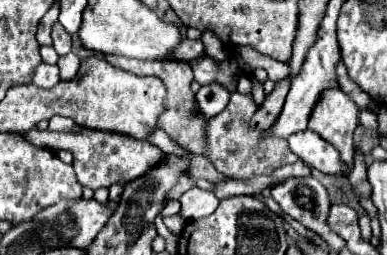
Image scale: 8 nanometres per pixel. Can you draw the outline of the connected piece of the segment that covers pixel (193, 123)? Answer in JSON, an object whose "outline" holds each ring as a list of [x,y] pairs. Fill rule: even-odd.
{"outline":[[[106,55],[104,57],[110,65],[138,76],[154,76],[164,81],[168,89],[168,109],[160,115],[160,129],[164,129],[180,147],[192,151],[194,155],[206,157],[216,171],[220,171],[226,177],[258,177],[268,175],[274,169],[282,165],[296,163],[296,153],[290,151],[288,141],[280,137],[268,137],[264,131],[252,129],[250,119],[256,111],[254,99],[240,95],[238,91],[232,93],[228,107],[210,117],[208,123],[202,123],[202,111],[196,105],[196,97],[190,89],[190,81],[194,81],[192,67],[184,61],[140,61],[140,59],[128,59],[122,55]]]}

